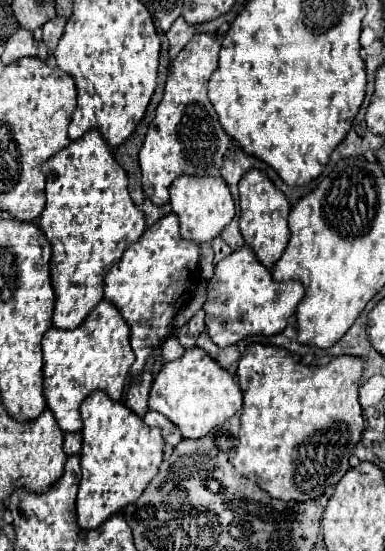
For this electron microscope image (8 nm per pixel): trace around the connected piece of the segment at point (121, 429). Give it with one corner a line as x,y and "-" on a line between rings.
92,393
80,407
82,415
82,479
76,497
76,519
80,529
96,529
108,517
120,513
126,505
134,503
162,463
162,431
146,427
142,419
130,413
124,403
112,401
106,393

